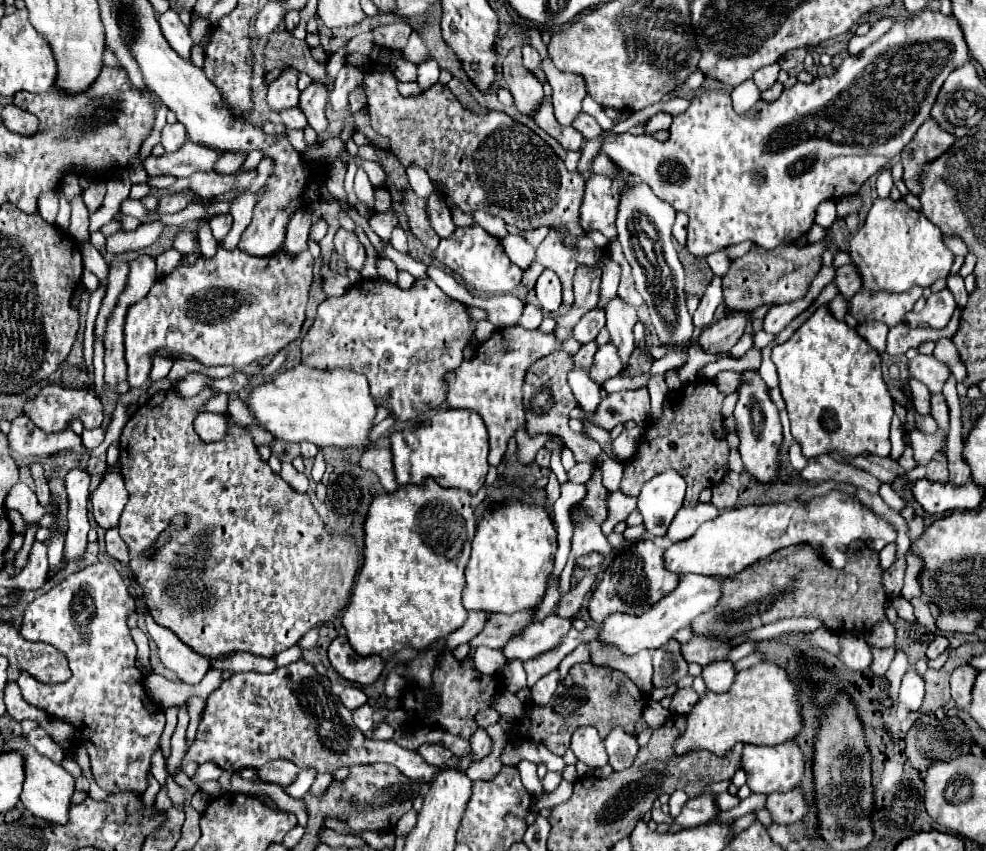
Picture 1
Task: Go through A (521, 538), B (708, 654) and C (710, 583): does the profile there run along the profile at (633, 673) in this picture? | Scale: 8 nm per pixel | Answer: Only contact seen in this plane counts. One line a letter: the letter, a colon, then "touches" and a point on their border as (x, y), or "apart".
A: apart
B: apart
C: touches (619, 650)

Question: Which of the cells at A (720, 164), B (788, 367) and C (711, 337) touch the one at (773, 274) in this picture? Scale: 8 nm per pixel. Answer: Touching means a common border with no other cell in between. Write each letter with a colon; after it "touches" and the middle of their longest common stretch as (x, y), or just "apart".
A: touches (775, 246)
B: apart
C: touches (750, 309)

